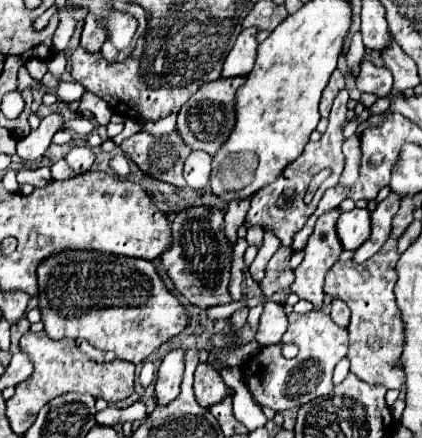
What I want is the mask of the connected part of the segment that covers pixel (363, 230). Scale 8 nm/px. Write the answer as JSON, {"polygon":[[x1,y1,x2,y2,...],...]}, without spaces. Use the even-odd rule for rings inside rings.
{"polygon":[[356,207,342,213,342,217,338,217,336,231,344,249,358,249,370,237,370,211]]}

